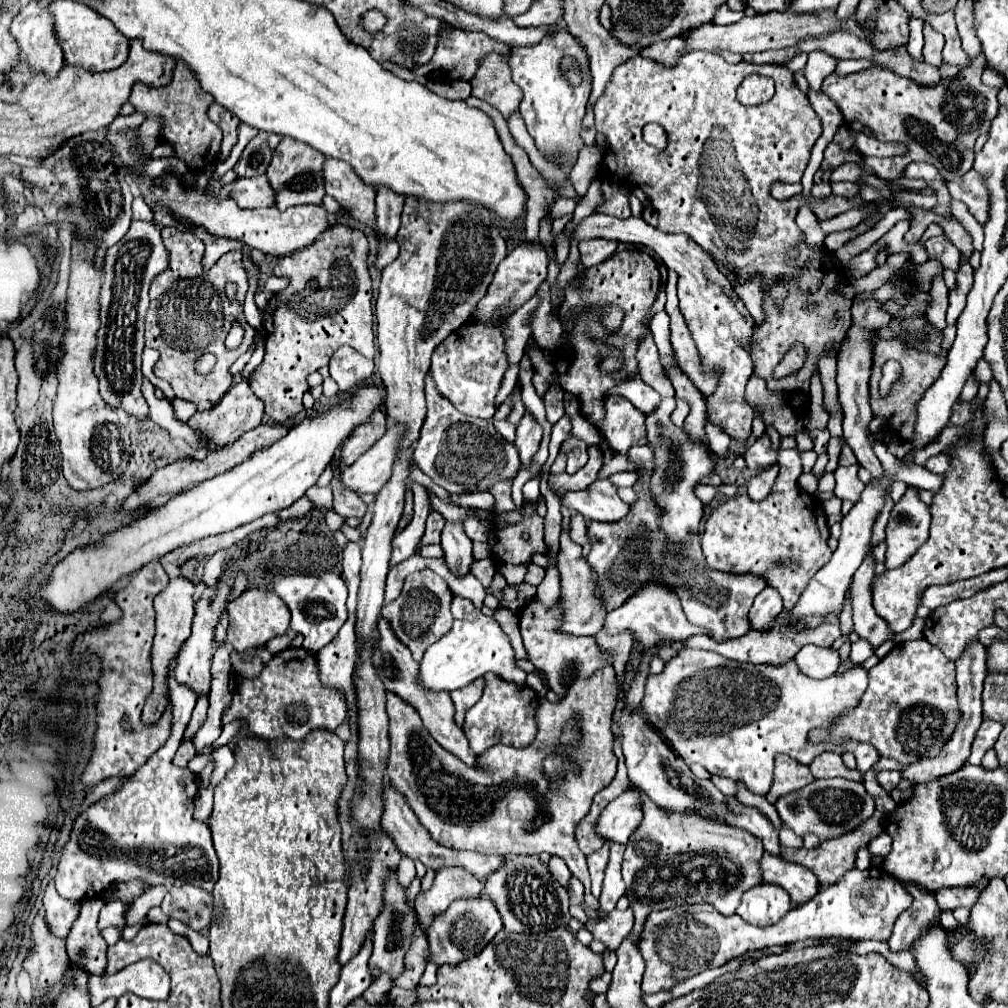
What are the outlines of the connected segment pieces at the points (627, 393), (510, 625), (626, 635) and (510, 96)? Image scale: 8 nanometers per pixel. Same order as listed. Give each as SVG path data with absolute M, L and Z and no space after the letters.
M635 375L633 379L627 379L623 383L619 383L617 387L609 389L609 394L623 395L644 414L655 411L661 401L661 397L655 390L641 379L641 375Z
M499 607L499 609L495 611L495 619L499 619L501 629L503 629L503 631L507 633L507 637L511 639L511 645L513 645L515 658L528 660L528 655L523 647L523 641L520 633L519 617L517 617L515 613L511 613L509 609Z
M602 628L594 637L599 648L609 653L613 663L612 666L616 671L616 677L619 683L623 685L626 679L625 666L634 644L633 634L631 631L624 631L615 636L609 636Z
M489 53L479 63L479 75L471 81L473 95L487 101L507 119L511 113L519 111L519 103L523 93L511 79L511 71L507 67L507 59L498 53Z

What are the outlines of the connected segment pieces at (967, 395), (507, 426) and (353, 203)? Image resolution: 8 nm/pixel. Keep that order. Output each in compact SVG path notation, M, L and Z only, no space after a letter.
M971 373L971 377L965 381L965 387L963 387L963 391L961 391L961 397L963 397L965 401L969 401L969 399L973 399L973 397L977 395L977 389L979 389L979 383L977 383L977 379L975 379L975 373Z
M501 419L501 421L495 421L495 429L503 435L503 439L507 439L509 443L515 441L515 425L511 425L509 421Z
M325 161L325 189L359 223L375 223L375 187L363 183L349 163Z

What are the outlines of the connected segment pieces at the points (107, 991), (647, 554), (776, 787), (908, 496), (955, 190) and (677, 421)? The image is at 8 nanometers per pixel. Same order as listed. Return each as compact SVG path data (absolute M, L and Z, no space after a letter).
M151 959L127 965L115 975L89 979L91 1007L101 1005L107 997L121 997L123 993L135 993L147 999L167 999L169 997L169 975L159 963Z
M633 447L629 451L629 459L641 465L639 481L635 491L639 501L631 505L631 511L625 519L617 523L597 523L589 521L589 539L593 543L587 563L591 571L595 571L597 597L603 601L607 611L621 607L643 583L659 581L667 585L679 597L683 605L685 617L699 627L713 631L713 639L725 641L733 637L745 635L751 625L747 613L753 605L753 599L767 587L767 579L761 575L727 575L705 565L699 533L691 535L691 543L687 547L679 547L679 543L663 543L663 535L659 535L659 507L655 507L655 499L651 499L649 479L651 471L651 449L649 447Z
M777 755L777 757L779 757L779 771L775 773L773 787L765 795L771 805L775 805L781 797L785 797L797 789L803 789L805 785L809 785L813 781L809 767L795 763L785 755Z
M909 487L907 493L893 505L891 519L885 527L887 569L903 565L929 539L929 523L929 507L919 501L917 489Z
M973 168L963 177L946 181L947 189L953 199L963 201L973 217L983 225L987 223L987 211L989 211L989 191L983 181L983 177Z
M675 398L675 400L677 407L671 415L671 420L677 427L682 427L687 415L689 414L689 405L687 405L687 402L682 399Z

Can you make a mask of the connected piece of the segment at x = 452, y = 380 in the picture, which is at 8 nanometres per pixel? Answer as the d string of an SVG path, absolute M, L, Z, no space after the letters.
M503 321L501 323L465 323L459 331L451 333L433 353L431 377L435 379L435 389L439 395L447 397L457 411L471 417L491 419L495 413L495 395L501 387L503 373L507 371Z

